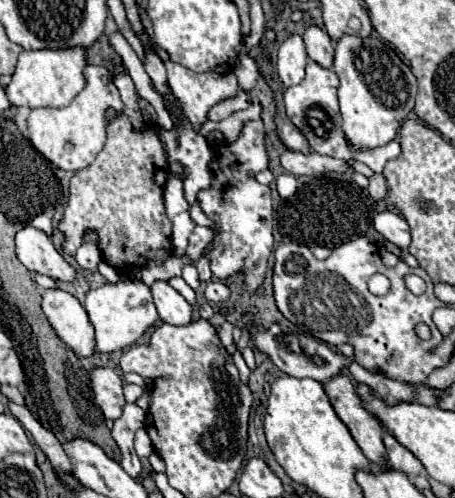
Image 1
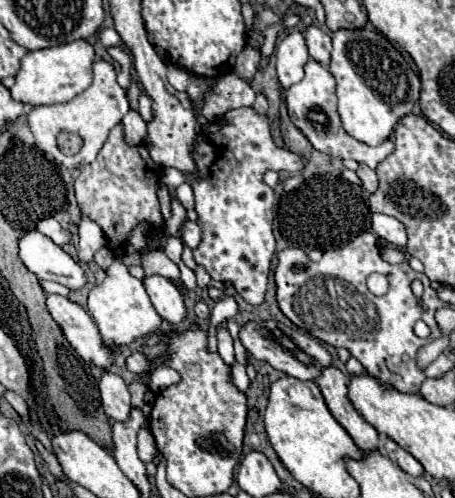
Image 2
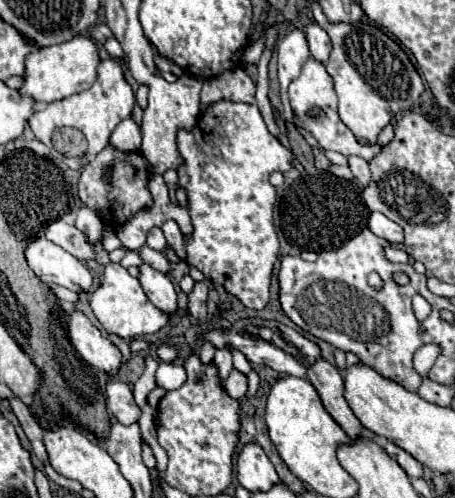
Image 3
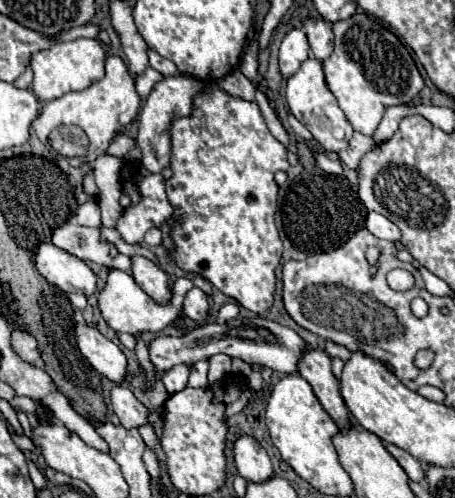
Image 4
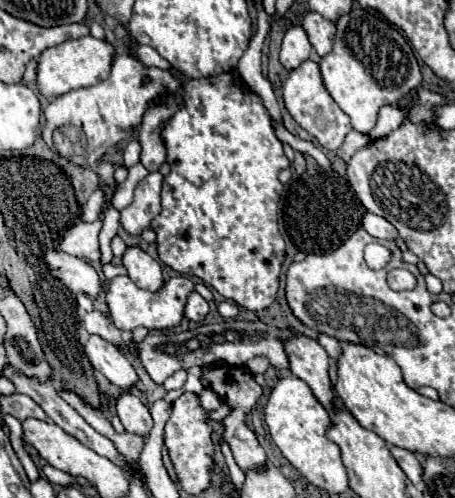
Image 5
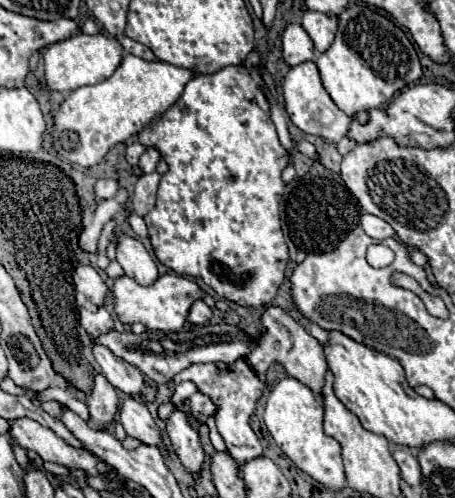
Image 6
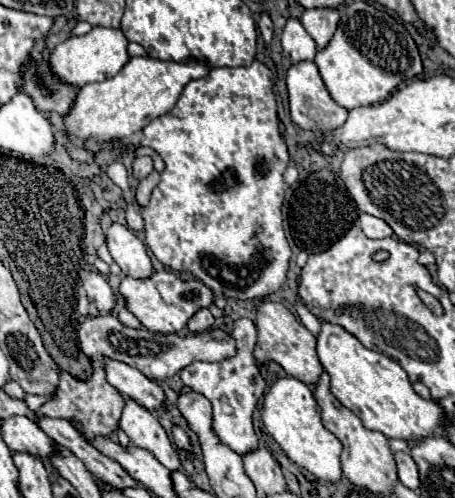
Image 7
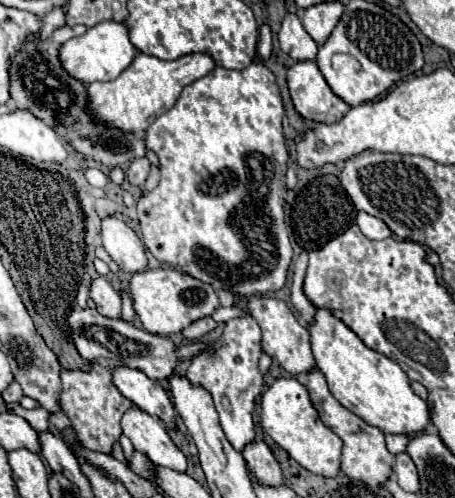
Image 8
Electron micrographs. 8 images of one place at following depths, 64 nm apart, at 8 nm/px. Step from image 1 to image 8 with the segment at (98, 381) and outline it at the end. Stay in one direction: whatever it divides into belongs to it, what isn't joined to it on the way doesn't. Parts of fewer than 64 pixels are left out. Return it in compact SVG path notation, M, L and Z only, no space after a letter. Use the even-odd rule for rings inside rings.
M132 408L122 416L122 430L124 436L132 440L134 448L146 454L154 464L186 472L186 456L176 448L158 418L142 412L140 408Z

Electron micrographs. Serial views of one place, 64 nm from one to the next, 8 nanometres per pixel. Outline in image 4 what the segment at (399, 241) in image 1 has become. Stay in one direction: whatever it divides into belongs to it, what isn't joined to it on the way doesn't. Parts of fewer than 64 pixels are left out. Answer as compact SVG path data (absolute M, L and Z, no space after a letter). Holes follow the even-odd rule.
M370 212L366 218L366 228L376 236L376 238L384 238L390 242L398 242L400 240L400 230L382 214L378 212Z

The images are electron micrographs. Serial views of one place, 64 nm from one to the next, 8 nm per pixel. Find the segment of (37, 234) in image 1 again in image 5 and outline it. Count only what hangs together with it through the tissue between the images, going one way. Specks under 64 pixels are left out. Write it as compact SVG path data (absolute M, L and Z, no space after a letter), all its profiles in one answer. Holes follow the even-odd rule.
M48 250L44 254L44 262L52 276L60 278L74 294L86 294L90 300L98 298L102 290L100 278L88 262L58 250Z

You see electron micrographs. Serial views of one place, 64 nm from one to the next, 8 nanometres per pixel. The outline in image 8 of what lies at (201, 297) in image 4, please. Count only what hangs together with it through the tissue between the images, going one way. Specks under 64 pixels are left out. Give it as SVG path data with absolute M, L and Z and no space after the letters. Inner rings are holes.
M204 318L204 320L196 320L196 324L190 324L188 328L182 330L182 336L188 342L196 342L202 340L206 334L210 334L216 328L216 322L212 318Z

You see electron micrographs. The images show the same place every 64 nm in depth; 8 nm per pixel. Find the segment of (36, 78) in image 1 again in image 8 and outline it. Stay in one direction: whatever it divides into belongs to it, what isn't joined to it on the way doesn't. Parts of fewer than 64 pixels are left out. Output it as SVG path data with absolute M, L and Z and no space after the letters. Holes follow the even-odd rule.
M114 20L96 24L84 36L72 38L60 48L60 60L64 64L64 70L86 84L92 84L96 80L114 80L132 64L136 54L138 50L130 42L130 28L124 22Z

